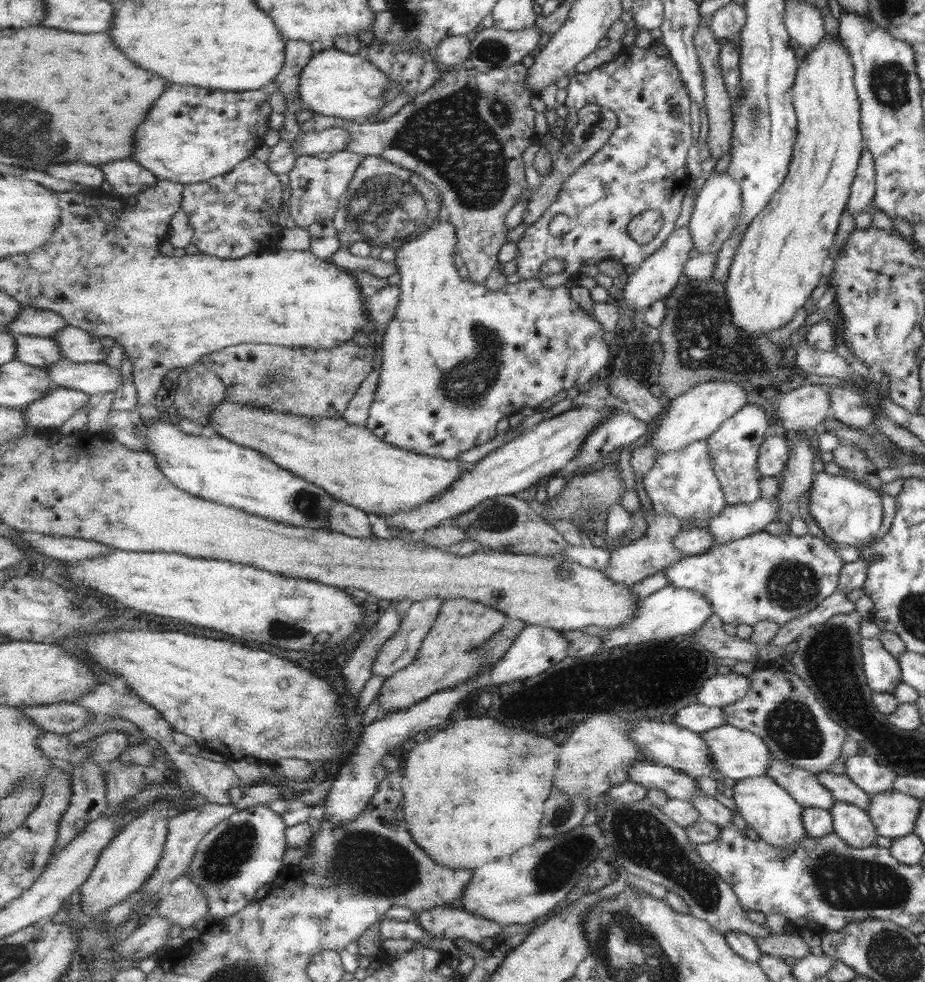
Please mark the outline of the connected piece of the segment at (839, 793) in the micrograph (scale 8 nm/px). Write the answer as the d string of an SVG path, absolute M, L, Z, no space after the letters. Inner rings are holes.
M831 770L825 771L813 774L816 774L817 779L825 789L831 791L831 795L836 801L858 806L861 810L869 808L871 797L865 791L855 786L845 775L837 776Z

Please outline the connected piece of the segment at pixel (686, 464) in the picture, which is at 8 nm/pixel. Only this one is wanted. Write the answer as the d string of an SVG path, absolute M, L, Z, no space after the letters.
M706 439L695 441L685 449L675 449L663 457L655 460L654 466L647 472L642 480L647 496L650 498L655 513L671 514L677 516L682 522L692 522L692 520L702 520L711 518L725 509L726 500L724 492L720 486L718 478L715 477L713 467L711 467L711 457L707 455Z

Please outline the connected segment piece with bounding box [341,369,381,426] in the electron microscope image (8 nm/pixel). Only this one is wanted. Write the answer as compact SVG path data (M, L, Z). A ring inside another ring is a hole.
M381 369L373 370L373 372L367 376L367 380L363 381L363 386L355 393L347 410L342 414L341 417L343 420L347 420L349 424L367 426L370 418L371 405L375 400L375 393L377 393L380 380Z

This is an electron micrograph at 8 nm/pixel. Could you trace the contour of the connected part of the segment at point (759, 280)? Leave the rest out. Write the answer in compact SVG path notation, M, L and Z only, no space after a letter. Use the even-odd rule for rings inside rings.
M825 36L812 52L806 53L805 58L797 62L791 90L796 138L787 174L767 204L747 224L724 283L731 323L753 337L787 324L819 284L823 263L830 256L837 222L846 206L858 160L866 149L859 128L859 102L853 87L851 60L839 38L835 39Z

